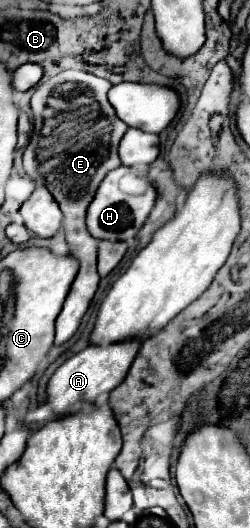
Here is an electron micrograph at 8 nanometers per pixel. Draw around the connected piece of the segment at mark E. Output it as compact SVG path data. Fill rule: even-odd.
M68 70L68 72L56 74L50 80L46 80L44 84L40 84L32 96L32 102L30 102L32 114L34 114L34 132L32 132L30 144L24 150L24 170L32 180L36 180L36 184L46 186L50 190L50 194L56 198L56 202L60 204L60 210L64 214L62 226L66 232L66 242L70 246L70 254L80 260L80 272L70 288L70 294L64 302L60 316L56 318L56 346L62 346L64 342L68 342L76 334L80 320L86 314L90 300L96 294L98 282L100 282L100 276L96 272L98 240L90 236L90 232L84 224L84 216L86 216L88 204L92 202L96 188L100 186L104 176L110 170L122 166L122 162L118 160L118 142L122 140L122 136L128 128L120 118L116 118L114 108L108 104L108 90L110 88L112 88L112 84L108 84L108 80L100 80L100 76L94 76L90 72L80 72L80 70ZM48 94L56 94L56 98L68 98L64 102L74 102L74 98L76 98L76 102L92 102L92 104L96 104L96 110L88 112L84 116L78 116L76 128L64 132L62 136L56 136L54 132L48 132L44 128L42 110L46 110Z

